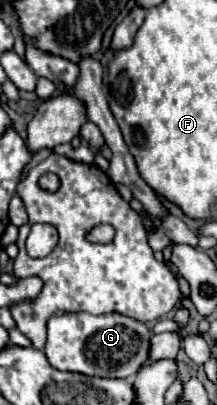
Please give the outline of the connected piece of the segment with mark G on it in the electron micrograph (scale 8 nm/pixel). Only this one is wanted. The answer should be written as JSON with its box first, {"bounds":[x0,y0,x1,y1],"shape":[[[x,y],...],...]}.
{"bounds":[44,312,152,378],"shape":[[[88,312],[62,314],[62,316],[54,314],[48,322],[48,342],[44,354],[48,362],[58,370],[80,372],[86,376],[100,376],[100,378],[130,378],[136,376],[140,368],[150,360],[150,336],[152,332],[148,330],[146,324],[118,312],[98,314],[98,316]]]}

